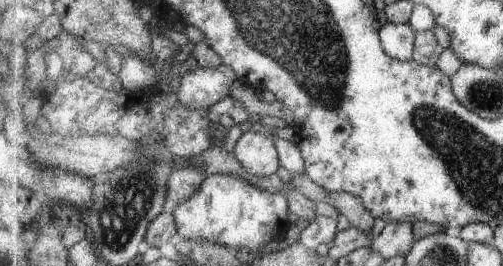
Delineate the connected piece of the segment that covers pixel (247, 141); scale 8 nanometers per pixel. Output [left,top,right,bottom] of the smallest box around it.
[234,129,281,177]

